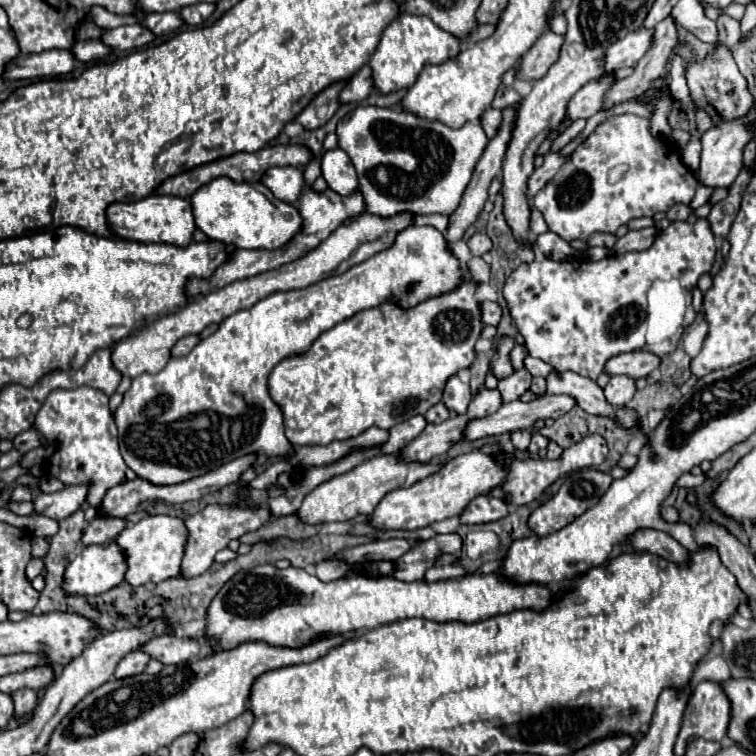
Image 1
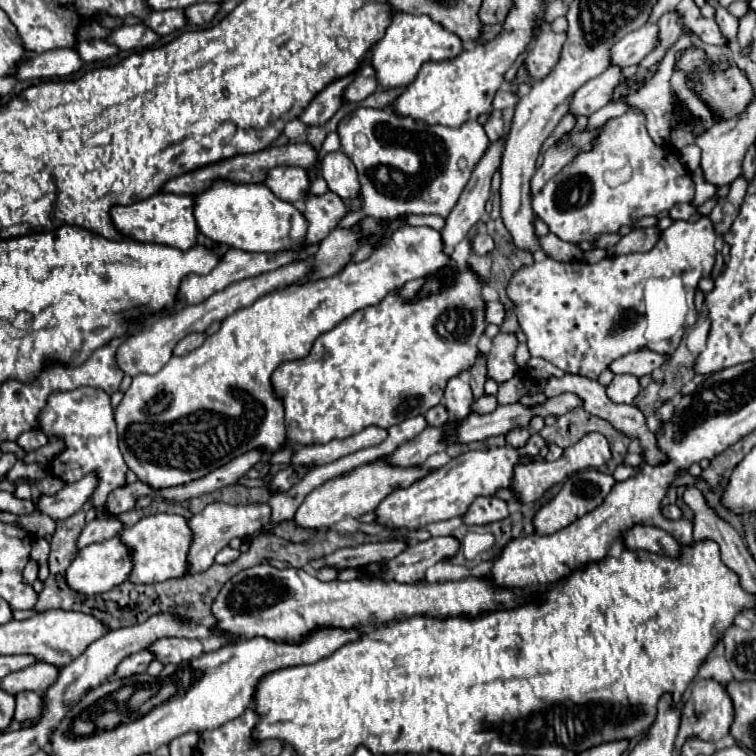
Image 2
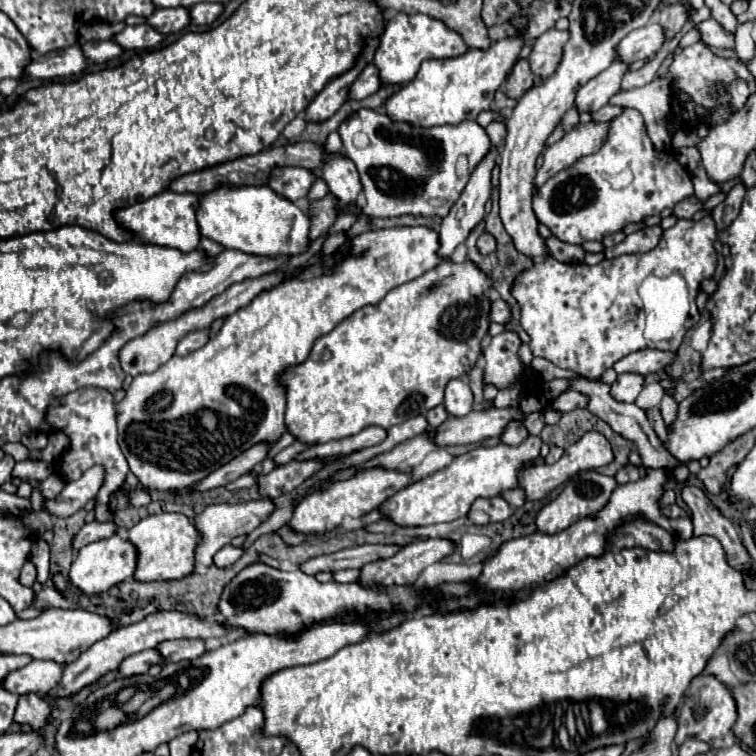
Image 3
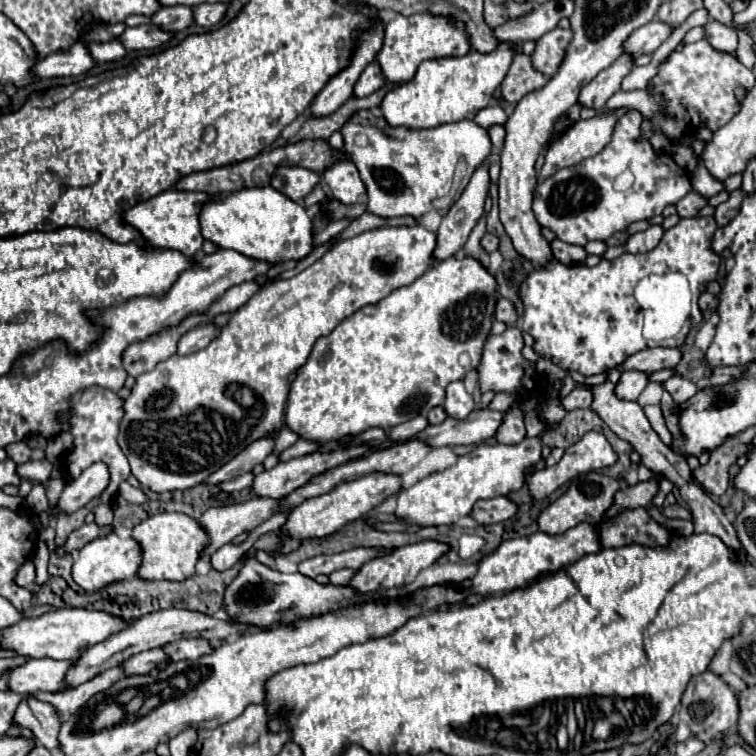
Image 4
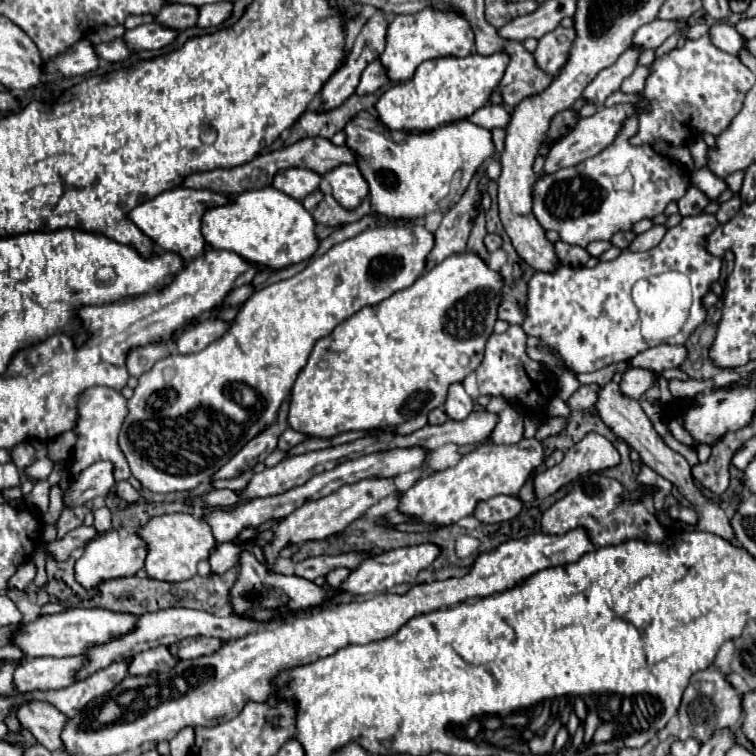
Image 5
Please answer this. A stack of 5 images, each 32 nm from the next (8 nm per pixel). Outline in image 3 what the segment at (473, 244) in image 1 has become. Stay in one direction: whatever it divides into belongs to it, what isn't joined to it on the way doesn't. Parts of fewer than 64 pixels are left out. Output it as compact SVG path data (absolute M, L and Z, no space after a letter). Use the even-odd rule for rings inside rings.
M484 232L480 238L478 238L478 250L482 254L492 254L496 250L496 238L488 232Z

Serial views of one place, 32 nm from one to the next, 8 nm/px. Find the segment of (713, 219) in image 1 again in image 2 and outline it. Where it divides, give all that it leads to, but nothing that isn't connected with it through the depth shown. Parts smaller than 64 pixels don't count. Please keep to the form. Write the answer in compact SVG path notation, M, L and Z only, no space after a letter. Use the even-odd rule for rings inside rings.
M742 176L736 178L736 182L732 182L730 194L726 198L722 198L710 212L710 220L714 222L716 234L724 234L736 220L742 200L744 200L744 194L746 194L746 188L748 188L748 184L744 182L744 178Z

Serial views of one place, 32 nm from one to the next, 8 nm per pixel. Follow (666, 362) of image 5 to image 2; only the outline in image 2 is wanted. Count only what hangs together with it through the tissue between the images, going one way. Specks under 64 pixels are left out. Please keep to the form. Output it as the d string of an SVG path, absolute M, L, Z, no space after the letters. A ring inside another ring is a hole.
M638 350L632 354L626 354L624 358L618 358L612 362L610 370L614 374L634 374L634 376L646 376L658 370L668 360L666 354L658 354L652 350Z

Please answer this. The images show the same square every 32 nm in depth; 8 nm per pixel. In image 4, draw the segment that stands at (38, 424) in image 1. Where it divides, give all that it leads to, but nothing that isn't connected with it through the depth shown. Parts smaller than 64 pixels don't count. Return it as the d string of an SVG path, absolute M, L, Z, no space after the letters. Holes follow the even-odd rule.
M92 386L92 388L86 388L86 390L82 390L80 394L76 394L72 398L70 432L74 436L74 448L66 456L66 462L64 462L66 476L70 476L74 480L90 464L108 462L108 466L110 466L110 486L108 486L108 490L104 490L102 502L108 502L108 498L112 498L114 492L118 490L118 484L130 476L128 460L126 460L126 456L122 454L122 450L120 450L118 442L116 442L122 418L124 418L124 400L116 392L112 392L108 388Z

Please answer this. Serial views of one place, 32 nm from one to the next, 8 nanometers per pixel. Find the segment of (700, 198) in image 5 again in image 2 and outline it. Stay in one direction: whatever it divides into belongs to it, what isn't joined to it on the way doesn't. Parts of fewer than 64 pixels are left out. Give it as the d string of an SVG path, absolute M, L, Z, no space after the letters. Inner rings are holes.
M682 202L682 204L676 204L670 210L670 218L674 218L674 220L690 220L690 216L694 216L696 210L698 208L692 202Z

